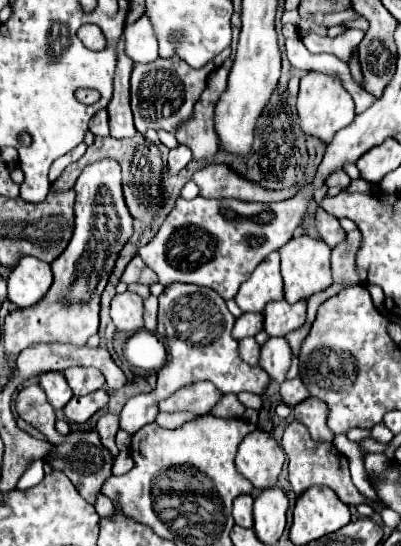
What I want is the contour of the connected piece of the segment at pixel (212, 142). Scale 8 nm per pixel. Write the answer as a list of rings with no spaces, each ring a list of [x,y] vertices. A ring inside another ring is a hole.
[[[227,58],[223,66],[211,74],[205,92],[195,104],[195,118],[191,118],[187,126],[181,126],[175,132],[177,140],[189,146],[189,150],[193,152],[193,160],[211,160],[219,150],[219,140],[213,128],[213,106],[219,94],[225,90],[229,68],[231,68],[231,58]]]

